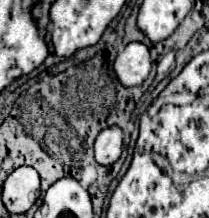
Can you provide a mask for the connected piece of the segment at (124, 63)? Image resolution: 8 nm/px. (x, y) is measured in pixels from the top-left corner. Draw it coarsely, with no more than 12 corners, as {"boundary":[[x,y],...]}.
{"boundary":[[132,41],[118,53],[114,71],[124,87],[142,85],[150,51]]}

